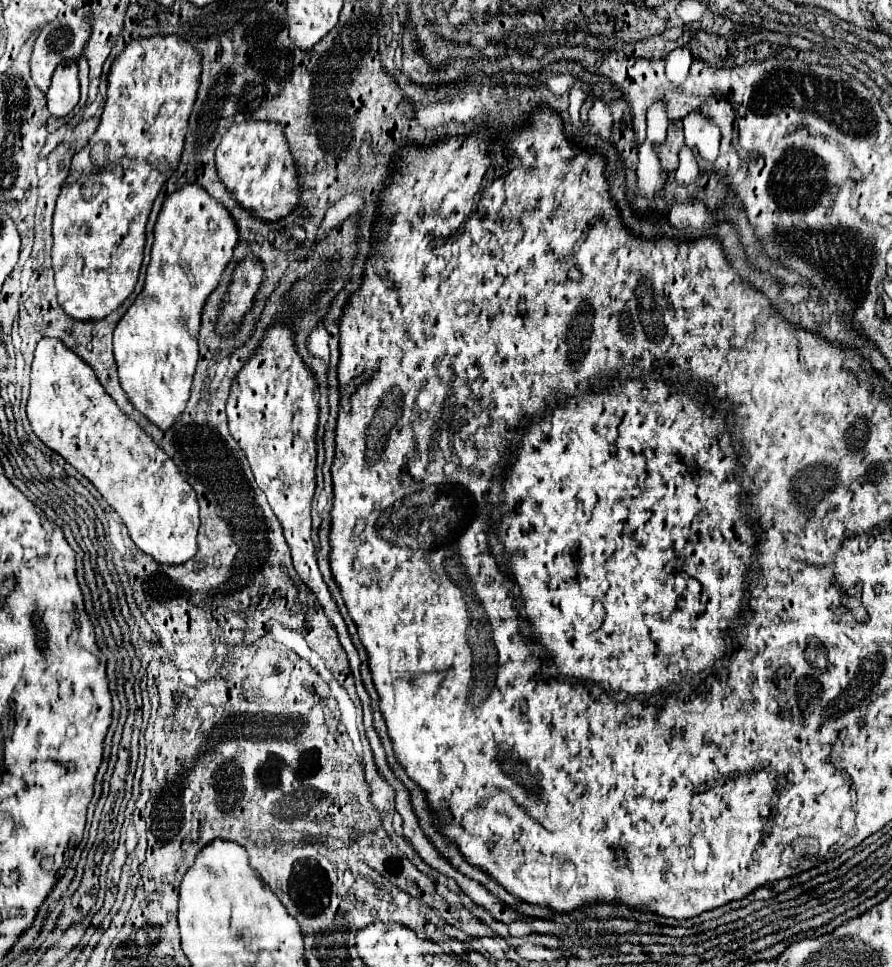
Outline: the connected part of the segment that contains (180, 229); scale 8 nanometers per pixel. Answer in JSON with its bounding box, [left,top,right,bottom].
[113,186,239,430]

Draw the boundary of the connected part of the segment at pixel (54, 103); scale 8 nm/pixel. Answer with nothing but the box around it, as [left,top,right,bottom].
[47,60,79,116]

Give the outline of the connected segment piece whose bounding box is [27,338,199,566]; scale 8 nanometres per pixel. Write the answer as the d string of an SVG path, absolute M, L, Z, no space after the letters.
M41 338L31 366L27 416L35 434L89 478L123 518L131 540L157 564L179 566L197 554L199 504L175 462L143 428L121 414L95 372L57 338Z

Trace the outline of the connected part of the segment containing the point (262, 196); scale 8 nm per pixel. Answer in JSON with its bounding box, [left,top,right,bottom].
[215,120,301,222]

